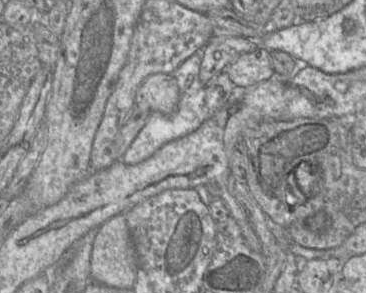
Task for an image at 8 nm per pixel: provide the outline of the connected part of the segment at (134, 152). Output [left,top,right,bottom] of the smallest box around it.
[120,47,209,165]

